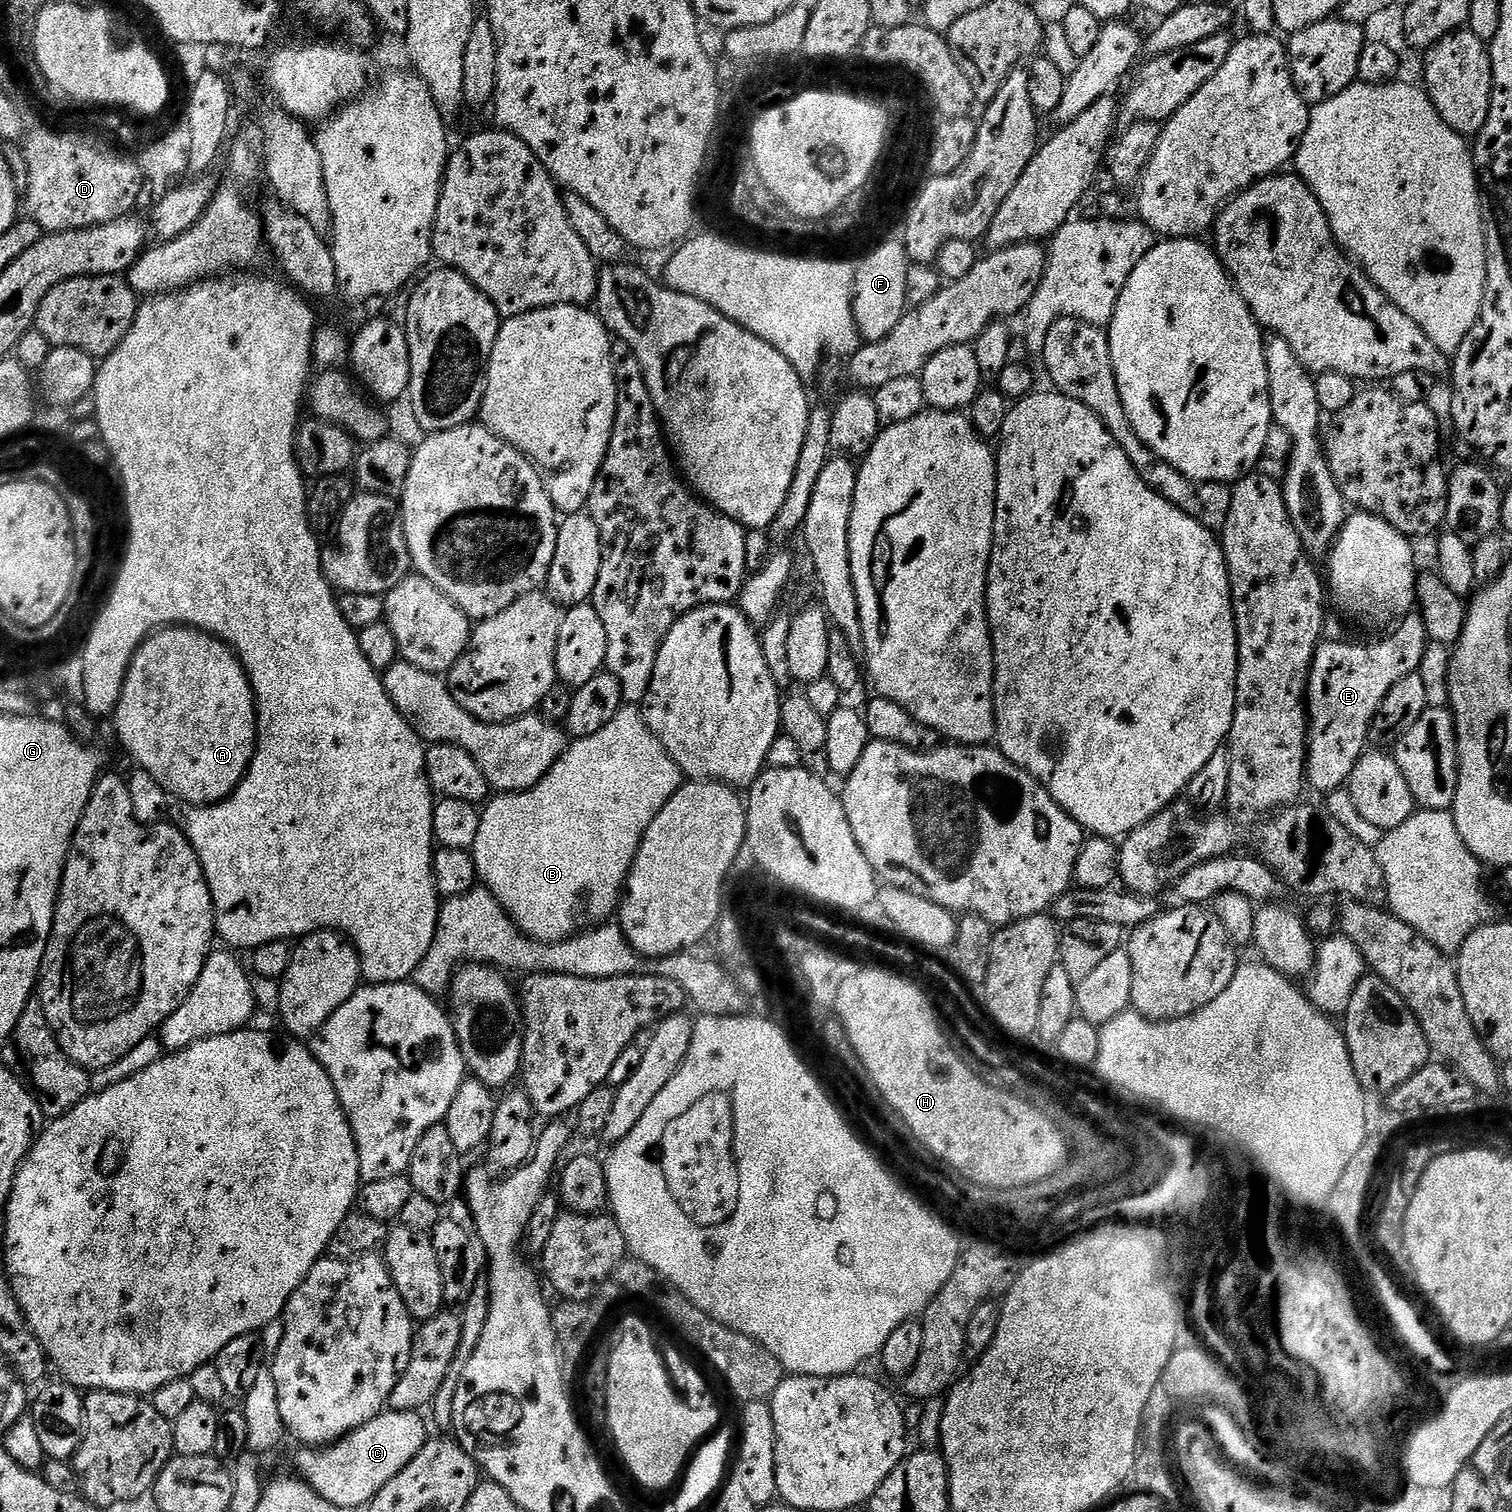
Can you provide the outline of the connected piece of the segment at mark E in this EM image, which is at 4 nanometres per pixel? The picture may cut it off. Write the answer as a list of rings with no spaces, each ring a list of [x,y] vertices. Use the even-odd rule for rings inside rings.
[[[1419,615],[1403,617],[1392,630],[1385,640],[1376,640],[1373,644],[1343,644],[1340,640],[1328,639],[1317,644],[1308,670],[1306,691],[1309,722],[1306,784],[1309,789],[1331,794],[1347,785],[1354,765],[1366,751],[1368,727],[1382,698],[1390,694],[1394,682],[1413,675],[1423,662],[1424,644],[1429,643],[1429,638]]]

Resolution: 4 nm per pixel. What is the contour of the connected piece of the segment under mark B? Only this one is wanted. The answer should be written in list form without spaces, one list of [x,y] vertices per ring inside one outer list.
[[[621,706],[608,722],[597,733],[589,737],[573,739],[565,747],[558,759],[552,763],[544,777],[533,788],[525,792],[510,792],[497,795],[483,805],[477,822],[477,834],[471,846],[472,864],[476,867],[479,883],[487,889],[489,895],[500,903],[500,909],[509,921],[523,935],[537,942],[551,942],[566,940],[569,936],[577,935],[589,925],[596,926],[603,923],[611,914],[617,911],[620,897],[624,890],[624,881],[628,879],[628,872],[636,857],[636,851],[644,832],[654,822],[654,818],[666,806],[666,802],[680,788],[682,773],[680,767],[668,756],[668,751],[657,742],[655,734],[644,725],[641,709],[636,706]]]

